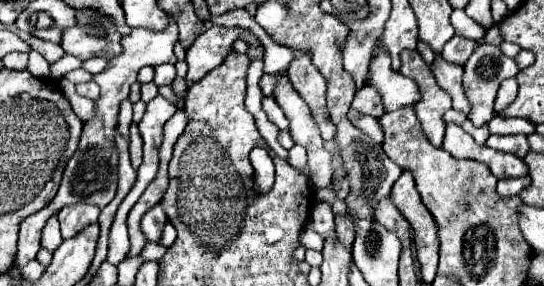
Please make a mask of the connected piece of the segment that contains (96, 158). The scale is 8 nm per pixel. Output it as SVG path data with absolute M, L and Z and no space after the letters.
M170 16L170 26L162 32L152 32L152 30L144 30L144 28L134 28L128 36L122 38L122 54L118 54L116 58L112 58L106 66L106 70L94 74L94 82L100 87L100 96L95 101L95 116L92 120L84 122L82 128L82 136L80 136L80 144L78 150L74 152L74 156L68 160L64 174L62 174L62 182L60 188L54 196L54 200L50 204L46 204L46 208L42 208L36 214L30 214L22 226L20 226L20 238L18 238L18 254L16 254L16 266L22 268L26 266L30 260L36 258L36 252L40 250L40 232L44 228L44 224L48 222L50 216L56 214L56 210L70 206L70 204L98 204L98 208L104 208L118 190L118 148L116 148L116 162L112 164L112 152L114 152L114 128L118 126L118 108L120 102L128 98L130 86L136 82L136 74L142 66L158 66L164 62L176 64L176 56L174 56L174 44L178 42L178 28L176 28L176 20Z

